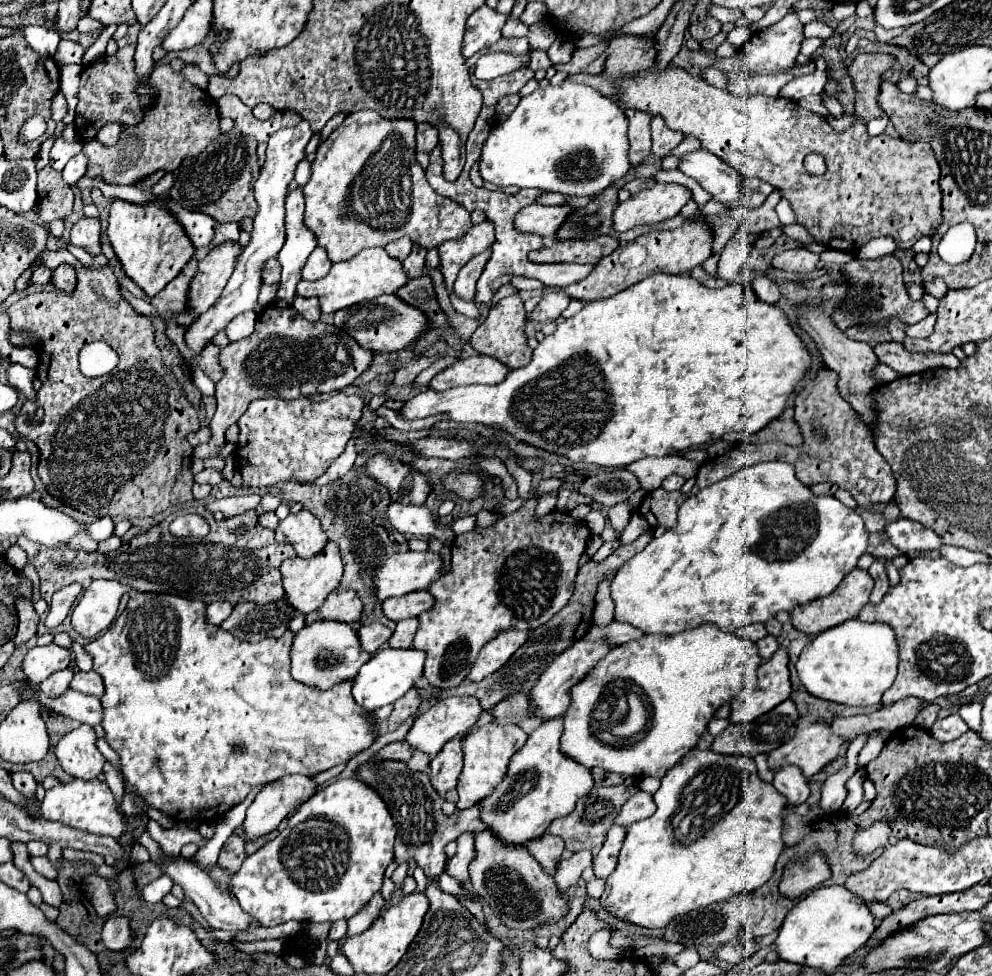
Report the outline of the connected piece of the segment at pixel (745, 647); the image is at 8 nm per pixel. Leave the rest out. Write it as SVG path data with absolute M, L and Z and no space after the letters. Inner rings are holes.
M702 623L694 629L686 629L676 635L644 635L636 641L628 641L624 645L616 645L602 661L588 679L580 681L576 687L572 687L572 703L568 711L564 713L564 735L562 735L562 751L564 755L570 755L574 761L586 765L586 767L602 767L612 773L630 775L634 779L642 777L664 777L668 769L672 769L688 751L692 751L698 743L698 739L708 731L708 723L714 719L716 711L732 703L736 695L744 687L756 685L756 671L764 661L758 655L756 643L750 643L736 633L722 631L714 623ZM642 689L644 699L650 709L650 721L648 729L640 735L634 735L630 739L612 737L608 725L610 713L614 711L618 703L618 695L626 695L622 691L634 691Z

